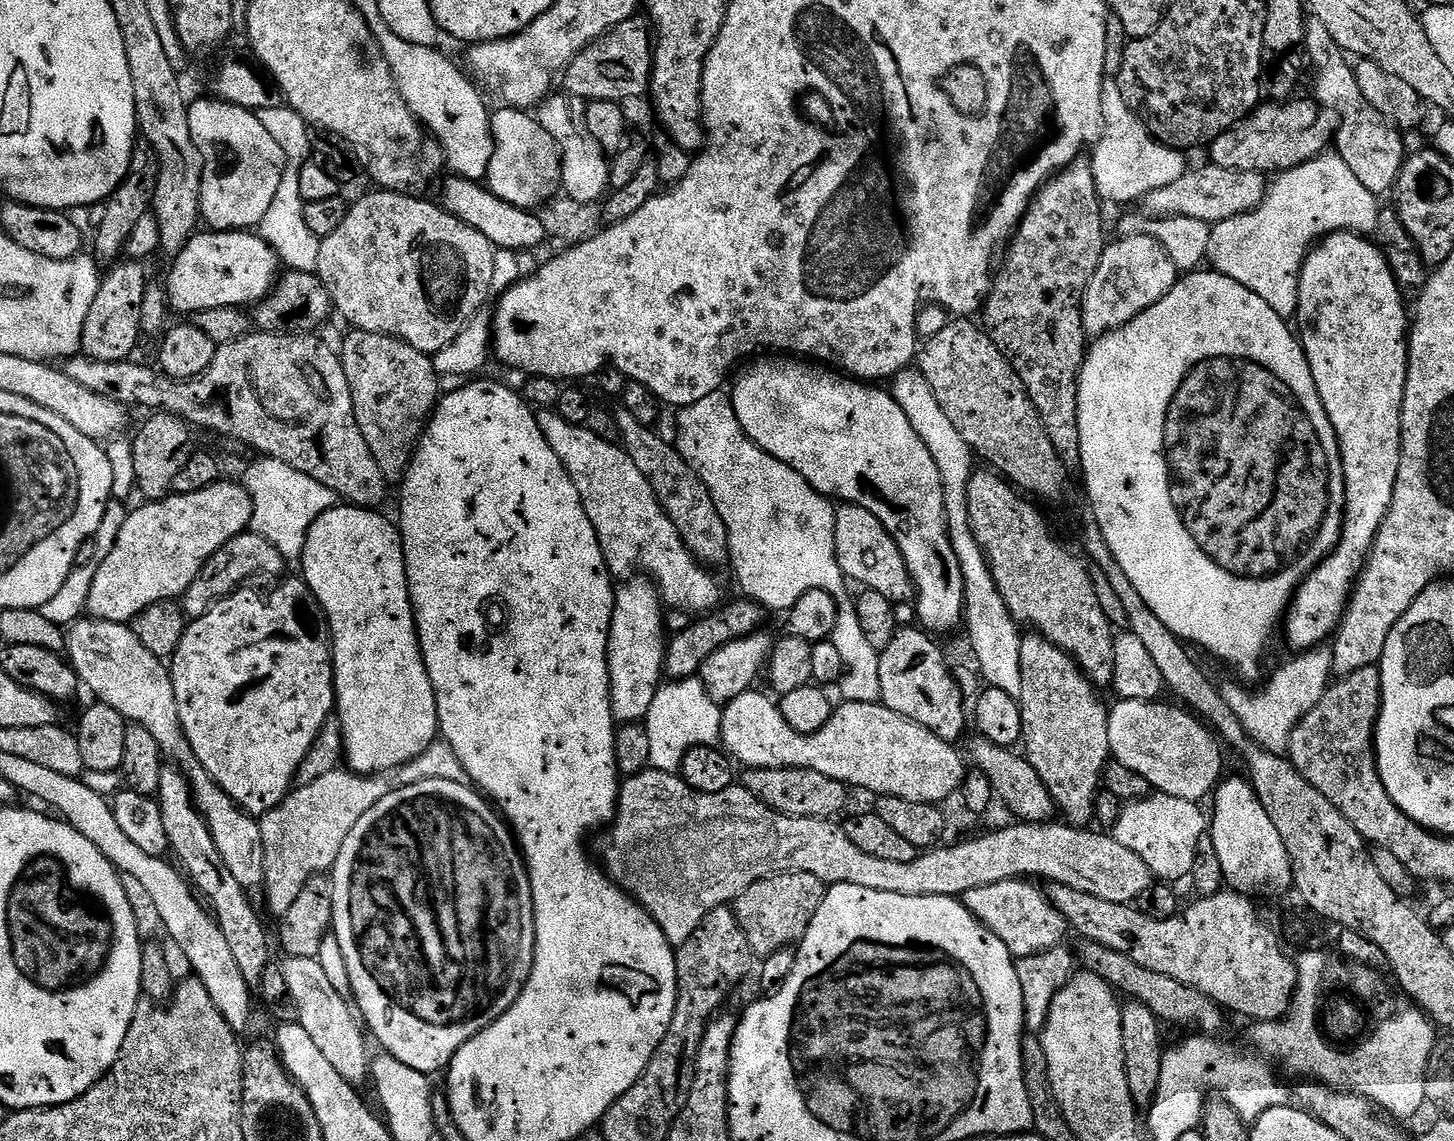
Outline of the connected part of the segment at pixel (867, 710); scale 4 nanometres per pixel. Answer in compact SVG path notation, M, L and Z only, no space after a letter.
M749 690L742 693L738 698L734 698L729 704L723 705L722 708L722 730L720 731L720 744L723 751L727 753L729 757L737 765L744 764L745 769L750 768L809 768L814 770L818 774L826 774L826 778L834 778L838 783L851 786L853 789L864 789L873 797L879 798L881 796L893 796L894 798L906 798L906 802L926 802L927 804L935 804L937 806L943 805L943 800L948 800L952 795L961 791L964 777L966 775L966 767L964 768L964 760L956 753L957 745L955 743L938 738L936 734L930 730L926 730L922 726L915 724L913 720L907 720L905 716L899 716L894 710L890 710L883 704L883 702L877 702L874 704L863 704L862 702L854 702L849 704L847 702L841 703L833 711L830 722L826 722L826 726L822 726L822 730L818 730L814 734L807 736L806 734L798 734L792 726L780 713L780 705L771 695L763 696L762 693L756 692L757 690Z

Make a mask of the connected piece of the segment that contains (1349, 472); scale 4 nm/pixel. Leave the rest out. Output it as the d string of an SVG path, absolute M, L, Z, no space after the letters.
M1334 232L1319 241L1304 258L1304 264L1300 267L1300 285L1298 286L1298 306L1294 317L1295 327L1298 329L1298 339L1304 348L1304 357L1308 360L1310 374L1314 378L1314 386L1322 398L1322 406L1330 418L1330 426L1334 428L1336 441L1340 444L1340 457L1342 458L1342 470L1344 471L1344 525L1340 531L1340 541L1335 548L1320 561L1319 566L1304 578L1296 589L1282 620L1282 632L1288 635L1288 644L1296 648L1297 653L1305 653L1309 649L1319 648L1324 640L1333 635L1340 626L1340 620L1344 611L1348 608L1348 599L1352 596L1352 589L1364 570L1364 564L1372 552L1372 543L1376 541L1378 530L1388 513L1390 502L1394 498L1394 486L1398 478L1398 466L1400 465L1400 427L1402 426L1402 402L1406 390L1406 374L1408 373L1408 334L1410 331L1410 312L1404 309L1404 296L1394 274L1388 265L1388 259L1380 253L1380 249L1367 235L1358 232Z

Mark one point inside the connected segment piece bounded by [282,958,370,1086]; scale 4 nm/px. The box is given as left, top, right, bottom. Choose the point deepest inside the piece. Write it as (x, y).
(324, 1014)

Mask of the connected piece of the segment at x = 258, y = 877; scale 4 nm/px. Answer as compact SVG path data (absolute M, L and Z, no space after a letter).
M81 618L66 632L66 656L79 681L95 695L99 703L113 706L125 720L142 725L158 742L161 753L179 767L192 788L192 795L200 817L206 822L226 862L230 874L238 878L245 890L258 889L264 883L264 852L259 823L239 807L210 778L198 762L190 742L185 738L178 718L177 699L171 671L163 659L142 646L129 625L106 623L105 620Z

